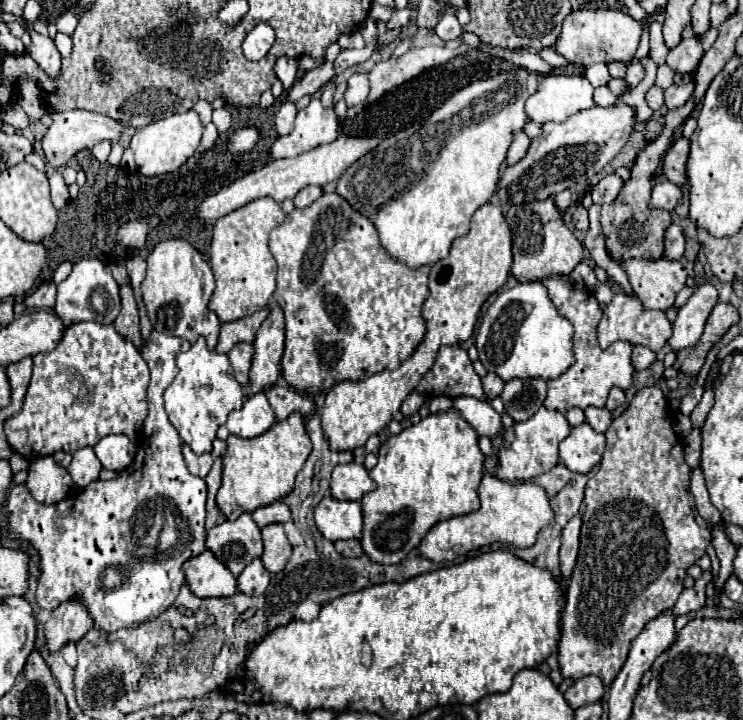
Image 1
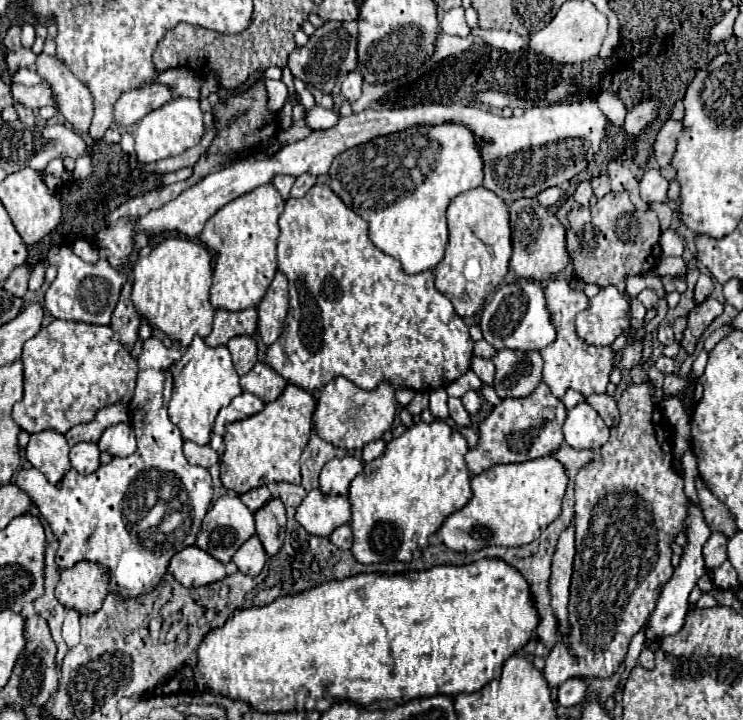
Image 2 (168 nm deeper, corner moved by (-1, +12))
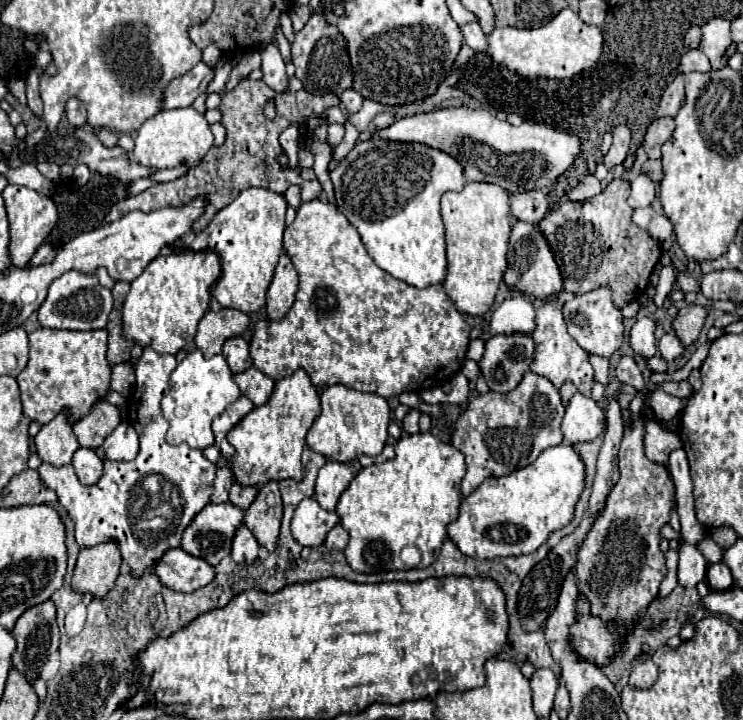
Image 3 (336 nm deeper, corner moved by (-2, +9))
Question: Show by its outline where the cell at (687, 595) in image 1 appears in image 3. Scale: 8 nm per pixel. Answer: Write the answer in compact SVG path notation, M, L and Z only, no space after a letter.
M706 537L706 539L700 543L700 551L702 551L702 555L704 555L710 563L720 563L720 561L722 561L722 555L724 555L724 549L718 547L710 537Z

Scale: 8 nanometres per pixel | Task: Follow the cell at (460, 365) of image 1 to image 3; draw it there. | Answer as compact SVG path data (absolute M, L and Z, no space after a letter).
M320 199L302 203L296 211L296 219L284 231L284 253L298 271L300 287L296 301L280 323L258 321L250 341L250 357L256 369L270 379L278 381L304 369L314 387L340 383L388 399L404 391L442 387L462 371L470 343L470 325L464 315L458 313L442 285L436 283L418 289L380 269L364 249L356 227L334 203Z

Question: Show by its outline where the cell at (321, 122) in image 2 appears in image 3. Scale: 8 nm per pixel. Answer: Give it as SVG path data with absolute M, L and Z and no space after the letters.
M328 123L328 135L330 135L330 143L334 147L338 147L340 141L342 141L342 137L344 137L344 125L340 125L340 123Z

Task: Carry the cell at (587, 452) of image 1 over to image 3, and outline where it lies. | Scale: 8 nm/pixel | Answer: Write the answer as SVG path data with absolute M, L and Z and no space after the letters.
M576 393L566 407L566 415L562 419L562 433L570 445L590 443L600 437L604 431L604 411L602 407L580 393Z

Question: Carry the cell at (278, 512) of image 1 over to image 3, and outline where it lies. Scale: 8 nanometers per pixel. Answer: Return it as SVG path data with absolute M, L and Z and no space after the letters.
M234 483L230 489L230 501L242 509L248 509L256 499L256 495L258 495L258 487L242 487Z

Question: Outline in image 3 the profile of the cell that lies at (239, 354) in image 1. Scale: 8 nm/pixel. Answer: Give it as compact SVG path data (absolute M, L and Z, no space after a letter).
M232 337L224 343L222 347L222 355L226 357L228 365L230 365L230 371L236 375L236 373L242 373L246 369L252 367L252 357L250 357L250 347L248 343L242 339L242 337Z

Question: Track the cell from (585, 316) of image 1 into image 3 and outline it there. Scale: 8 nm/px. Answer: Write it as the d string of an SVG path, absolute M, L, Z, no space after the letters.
M554 297L546 299L542 303L542 307L536 313L536 335L532 335L534 345L536 345L536 359L530 367L530 371L548 377L556 389L560 389L566 381L574 383L576 389L590 397L592 395L592 385L594 385L594 371L592 371L592 363L590 363L590 355L576 343L574 337L568 335L566 331L566 323L562 317L562 303Z

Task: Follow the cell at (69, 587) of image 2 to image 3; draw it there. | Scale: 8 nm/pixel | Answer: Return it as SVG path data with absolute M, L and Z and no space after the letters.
M100 543L100 547L82 549L70 587L80 595L88 593L94 599L104 599L120 575L120 565L122 559L116 543Z

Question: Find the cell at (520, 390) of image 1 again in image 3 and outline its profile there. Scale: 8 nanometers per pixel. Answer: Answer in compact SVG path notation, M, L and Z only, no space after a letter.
M496 335L486 341L480 371L496 393L510 393L518 387L534 361L534 341L528 335Z

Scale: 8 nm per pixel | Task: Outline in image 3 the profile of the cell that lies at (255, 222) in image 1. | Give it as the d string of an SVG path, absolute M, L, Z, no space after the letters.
M250 187L242 191L230 205L220 209L210 225L190 243L192 251L214 251L220 257L222 273L214 283L212 297L230 309L254 313L264 307L266 291L274 275L274 267L282 253L282 235L286 199L270 189Z

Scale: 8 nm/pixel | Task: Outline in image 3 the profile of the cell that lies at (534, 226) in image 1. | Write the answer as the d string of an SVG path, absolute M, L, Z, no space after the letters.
M516 221L516 225L512 227L512 235L510 235L510 247L514 255L508 255L508 269L504 273L506 285L510 285L512 289L520 293L538 297L538 299L548 299L562 291L562 275L560 275L558 263L554 261L554 253L548 245L546 235L540 231L538 221L536 223Z

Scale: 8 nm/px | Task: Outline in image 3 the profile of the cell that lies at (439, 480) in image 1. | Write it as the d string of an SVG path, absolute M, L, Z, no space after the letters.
M416 433L396 443L394 459L364 467L340 495L336 513L350 533L344 555L360 573L428 567L446 539L446 527L460 513L464 453L432 433Z

